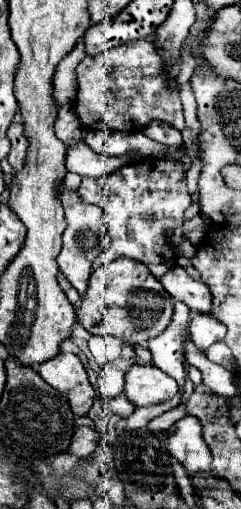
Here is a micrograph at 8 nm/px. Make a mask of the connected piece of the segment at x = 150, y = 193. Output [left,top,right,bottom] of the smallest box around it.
[78,158,192,278]

